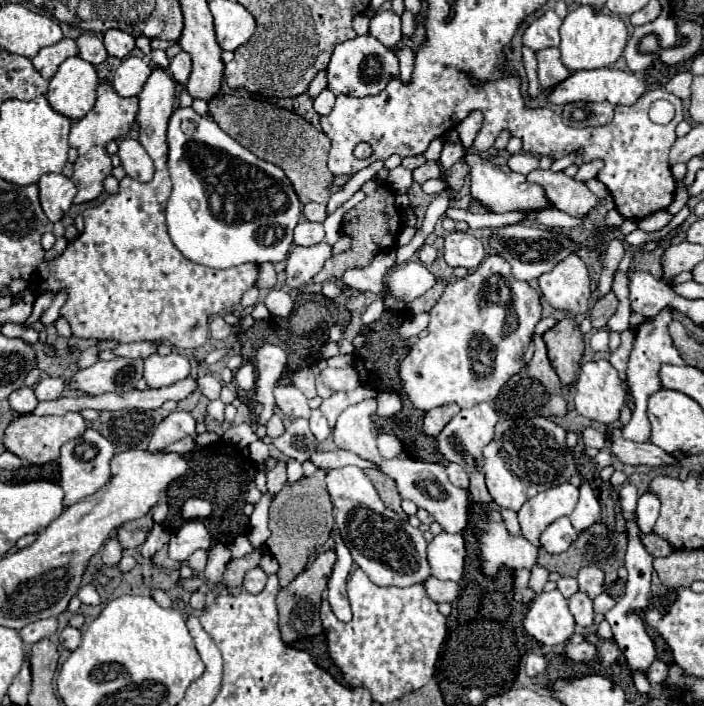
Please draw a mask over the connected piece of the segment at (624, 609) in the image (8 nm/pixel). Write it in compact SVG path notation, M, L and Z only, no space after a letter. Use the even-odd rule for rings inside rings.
M627 482L623 488L621 488L621 494L619 494L619 500L621 500L621 508L623 508L623 516L625 516L625 522L627 522L627 532L629 532L629 546L627 546L627 554L625 554L625 568L629 572L629 578L627 578L627 590L625 590L625 596L617 600L617 604L605 614L605 620L611 624L611 630L613 630L613 640L617 642L619 650L623 652L623 656L627 658L627 664L631 670L639 670L643 674L647 674L651 662L655 660L655 648L653 648L653 642L651 638L647 636L645 632L645 624L639 616L641 610L647 608L649 604L649 584L651 584L651 574L653 574L653 556L643 548L641 540L639 540L639 528L635 524L633 518L633 512L635 512L635 504L637 504L637 488Z

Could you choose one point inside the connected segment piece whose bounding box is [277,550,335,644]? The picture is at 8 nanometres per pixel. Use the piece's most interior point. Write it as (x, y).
(298, 604)

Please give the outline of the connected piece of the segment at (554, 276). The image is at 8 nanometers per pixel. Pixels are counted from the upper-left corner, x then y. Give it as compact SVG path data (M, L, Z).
M569 254L551 272L539 278L543 298L559 310L585 314L591 296L591 278L585 262L577 254Z

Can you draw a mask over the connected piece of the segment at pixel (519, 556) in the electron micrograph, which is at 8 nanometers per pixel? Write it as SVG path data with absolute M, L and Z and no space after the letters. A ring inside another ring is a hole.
M489 514L487 520L481 520L477 524L477 530L481 536L481 558L483 566L481 570L489 576L493 576L499 566L509 566L513 570L519 568L531 568L537 564L539 548L527 542L523 536L509 536L505 524L501 522L501 516Z

